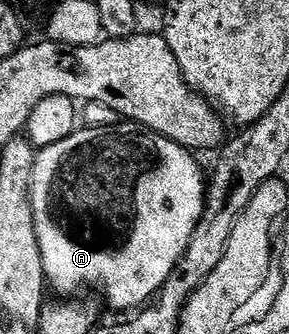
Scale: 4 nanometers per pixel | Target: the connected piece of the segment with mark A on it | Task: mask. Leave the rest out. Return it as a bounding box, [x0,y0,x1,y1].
[29,127,206,311]

